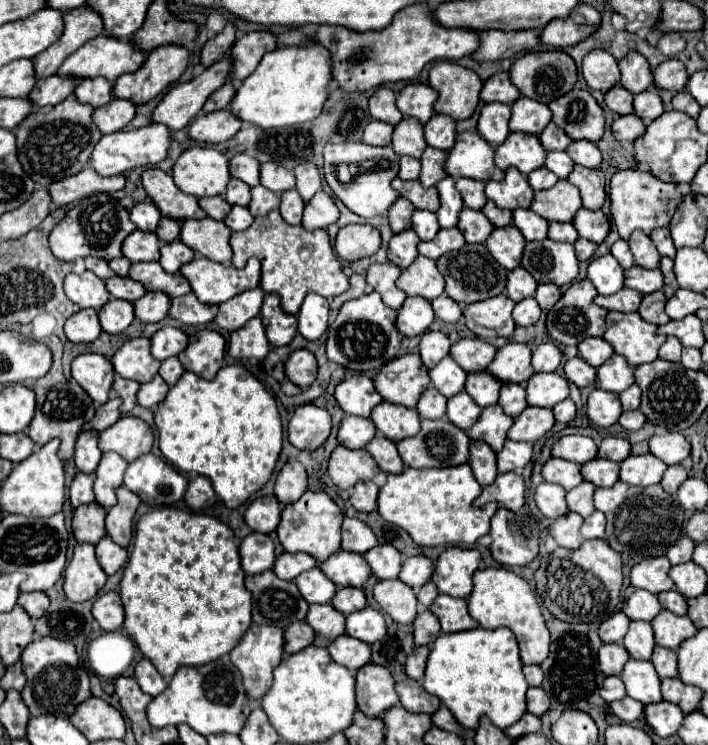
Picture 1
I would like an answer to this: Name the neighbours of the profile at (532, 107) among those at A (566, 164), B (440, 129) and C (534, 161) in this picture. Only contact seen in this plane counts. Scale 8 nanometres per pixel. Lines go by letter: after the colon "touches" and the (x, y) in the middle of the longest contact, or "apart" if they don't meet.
A: apart
B: apart
C: touches (524, 132)

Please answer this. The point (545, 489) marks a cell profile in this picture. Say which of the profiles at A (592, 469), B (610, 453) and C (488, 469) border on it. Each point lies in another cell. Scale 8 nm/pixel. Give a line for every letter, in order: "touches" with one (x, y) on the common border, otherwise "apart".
A: apart
B: apart
C: apart

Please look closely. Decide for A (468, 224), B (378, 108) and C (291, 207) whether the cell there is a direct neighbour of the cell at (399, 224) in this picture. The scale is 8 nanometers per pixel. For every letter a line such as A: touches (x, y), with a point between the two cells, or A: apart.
A: apart
B: apart
C: apart

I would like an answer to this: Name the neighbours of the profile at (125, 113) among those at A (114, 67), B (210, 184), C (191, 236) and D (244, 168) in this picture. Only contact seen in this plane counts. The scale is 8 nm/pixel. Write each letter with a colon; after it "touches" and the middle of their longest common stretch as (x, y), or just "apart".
A: apart
B: apart
C: apart
D: apart

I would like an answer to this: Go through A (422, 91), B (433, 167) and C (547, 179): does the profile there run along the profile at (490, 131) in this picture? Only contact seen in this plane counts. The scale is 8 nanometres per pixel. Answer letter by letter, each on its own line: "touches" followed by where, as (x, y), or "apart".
A: apart
B: apart
C: apart

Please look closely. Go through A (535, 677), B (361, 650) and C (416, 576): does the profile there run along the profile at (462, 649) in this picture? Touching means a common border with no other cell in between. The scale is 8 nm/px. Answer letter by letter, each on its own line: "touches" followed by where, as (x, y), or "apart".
A: touches (524, 676)
B: apart
C: apart

